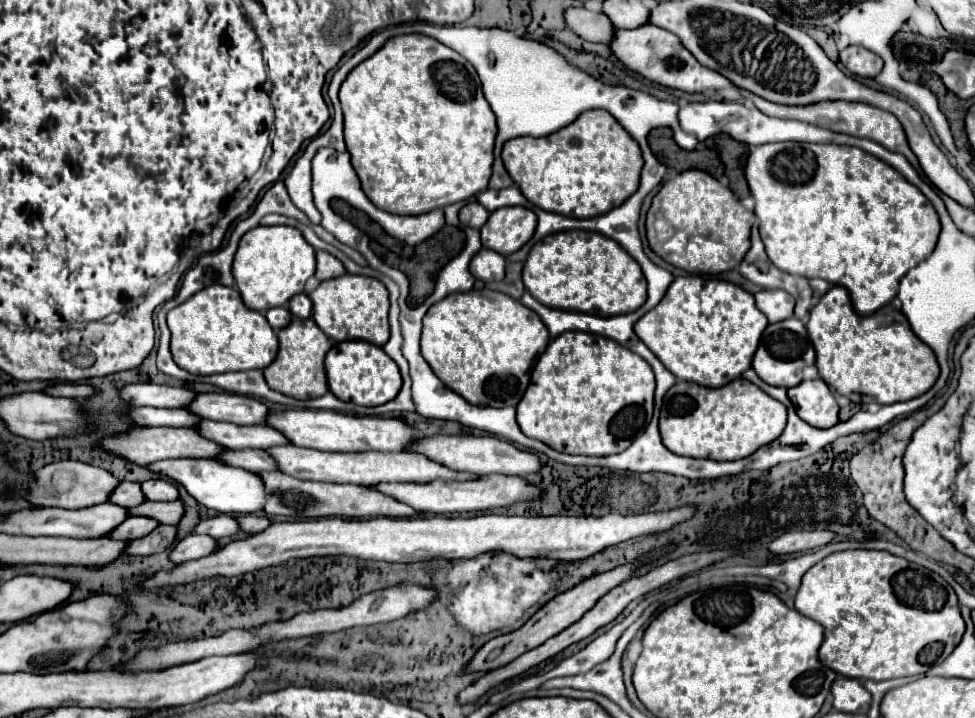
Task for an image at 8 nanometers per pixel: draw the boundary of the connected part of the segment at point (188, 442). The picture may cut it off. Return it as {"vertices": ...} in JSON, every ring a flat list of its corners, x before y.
{"vertices":[[144,427,144,429,134,429,130,433,126,433,124,437,116,437,116,439,104,439,102,447,108,449,114,455,126,457,132,463,138,465,150,465,154,461,162,461,162,459,176,459,176,457,210,457,210,459,218,459,222,453,226,453,228,449,218,445,212,439,202,437,196,429,176,429,176,427]]}

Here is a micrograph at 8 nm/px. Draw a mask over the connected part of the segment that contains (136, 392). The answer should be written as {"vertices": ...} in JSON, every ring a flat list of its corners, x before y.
{"vertices":[[154,383,126,385,120,395,126,403,136,405,136,407,166,407,166,409,188,407,196,397,196,393,190,389,154,385]]}

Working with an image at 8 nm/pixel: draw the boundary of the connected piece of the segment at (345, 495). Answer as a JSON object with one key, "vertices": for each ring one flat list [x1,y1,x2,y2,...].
{"vertices":[[274,471,274,475,262,475,268,491,268,501,264,511,268,515,284,515,284,517,418,517,420,511,400,503,398,499,376,491,374,487,360,485,336,485,336,483,320,483,320,481,302,481,290,475]]}

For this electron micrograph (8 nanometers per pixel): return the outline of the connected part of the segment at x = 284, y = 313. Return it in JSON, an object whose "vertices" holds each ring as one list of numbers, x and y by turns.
{"vertices":[[274,307,274,309,268,309,266,317,268,317,272,329,276,329,276,331,282,329,282,327,286,327,286,325,290,325,290,321,292,321,292,313,290,313,286,307]]}

